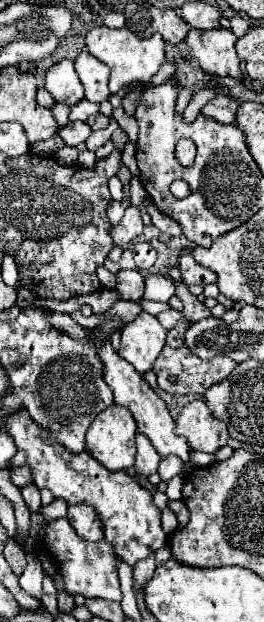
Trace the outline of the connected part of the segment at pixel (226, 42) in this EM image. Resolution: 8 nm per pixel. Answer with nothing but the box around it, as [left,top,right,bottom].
[185,28,241,78]

